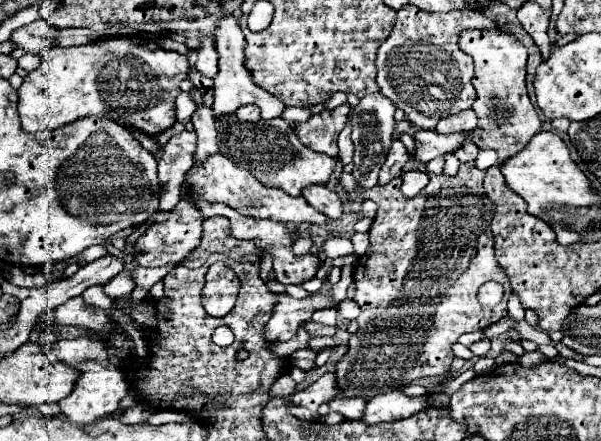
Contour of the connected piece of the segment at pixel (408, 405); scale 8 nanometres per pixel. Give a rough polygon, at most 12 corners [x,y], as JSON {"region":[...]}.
{"region":[[403,391],[375,395],[363,423],[407,419],[429,407],[427,397]]}

